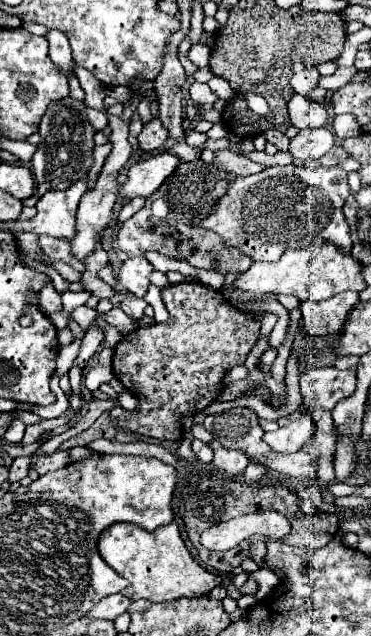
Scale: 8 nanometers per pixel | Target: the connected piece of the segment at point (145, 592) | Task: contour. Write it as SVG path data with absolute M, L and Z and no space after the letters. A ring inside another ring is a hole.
M171 522L155 532L147 532L137 524L113 524L99 538L99 552L103 560L123 578L127 578L131 600L151 600L151 602L169 602L177 598L197 598L209 594L219 578L205 568L201 568L179 534L177 522Z

